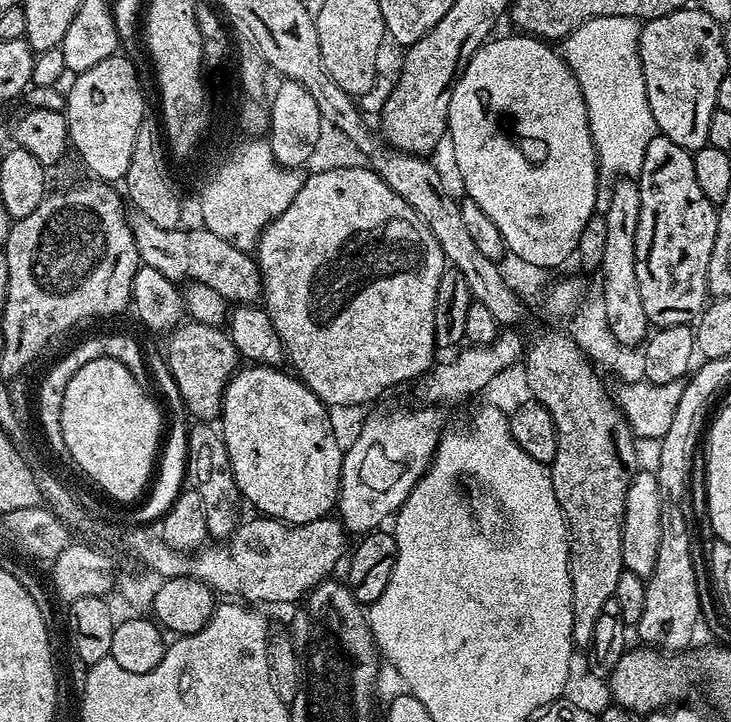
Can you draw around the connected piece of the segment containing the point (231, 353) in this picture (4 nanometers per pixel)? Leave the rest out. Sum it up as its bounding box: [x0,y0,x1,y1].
[166,320,240,421]

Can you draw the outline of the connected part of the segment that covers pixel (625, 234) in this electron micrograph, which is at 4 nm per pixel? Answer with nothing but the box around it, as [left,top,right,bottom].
[598,179,650,347]

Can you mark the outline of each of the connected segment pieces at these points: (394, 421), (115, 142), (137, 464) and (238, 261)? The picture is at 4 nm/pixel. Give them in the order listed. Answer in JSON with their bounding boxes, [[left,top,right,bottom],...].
[[336,407,442,534],[66,54,146,182],[61,358,162,500],[130,214,263,304]]

